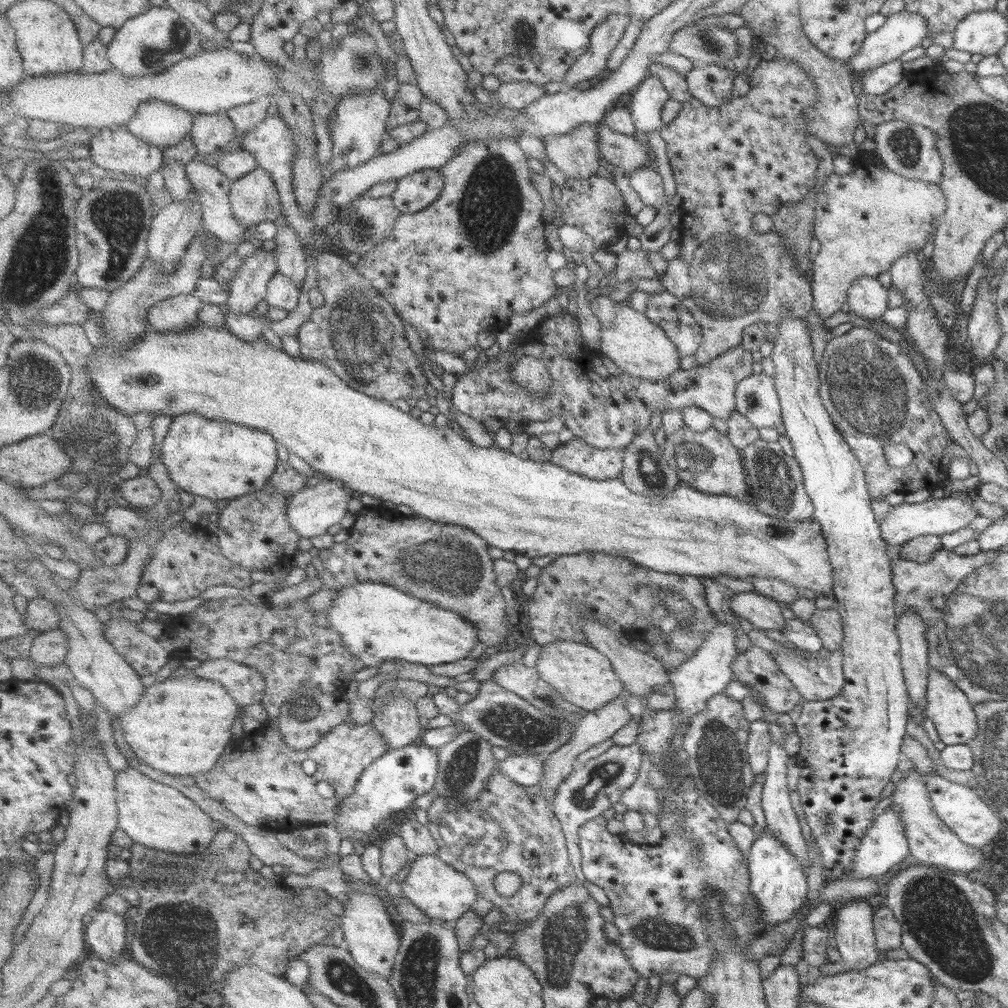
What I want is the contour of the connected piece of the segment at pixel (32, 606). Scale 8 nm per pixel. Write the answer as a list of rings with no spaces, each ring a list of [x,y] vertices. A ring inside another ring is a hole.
[[[45,597],[30,600],[26,614],[29,631],[36,630],[37,634],[43,634],[50,630],[60,629],[61,615],[58,604],[60,603],[54,603]]]

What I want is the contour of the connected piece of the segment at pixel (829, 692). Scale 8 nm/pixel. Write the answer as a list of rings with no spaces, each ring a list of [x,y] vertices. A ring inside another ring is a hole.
[[[838,649],[830,656],[816,659],[796,654],[773,654],[778,669],[791,680],[798,692],[808,701],[823,701],[842,690],[843,652]]]

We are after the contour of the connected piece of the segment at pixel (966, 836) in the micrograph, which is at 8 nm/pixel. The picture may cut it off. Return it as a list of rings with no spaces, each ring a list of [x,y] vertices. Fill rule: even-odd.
[[[938,773],[926,775],[924,782],[934,814],[955,832],[964,844],[982,848],[1002,833],[1005,822],[984,803],[975,789],[944,779]]]

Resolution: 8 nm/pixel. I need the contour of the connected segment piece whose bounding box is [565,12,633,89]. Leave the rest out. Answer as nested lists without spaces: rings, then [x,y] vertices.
[[[621,12],[609,16],[609,19],[595,30],[590,51],[575,63],[567,76],[566,89],[576,89],[581,82],[592,80],[608,70],[608,60],[624,39],[632,21],[632,16]]]

